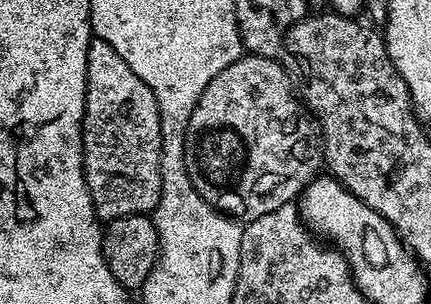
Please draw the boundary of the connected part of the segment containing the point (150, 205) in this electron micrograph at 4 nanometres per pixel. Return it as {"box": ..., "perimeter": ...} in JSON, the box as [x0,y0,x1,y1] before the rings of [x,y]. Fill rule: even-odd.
{"box":[84,36,162,222],"perimeter":[[[93,36],[86,63],[84,100],[84,178],[101,222],[139,213],[151,214],[162,191],[162,131],[154,91],[130,71],[130,63]]]}

